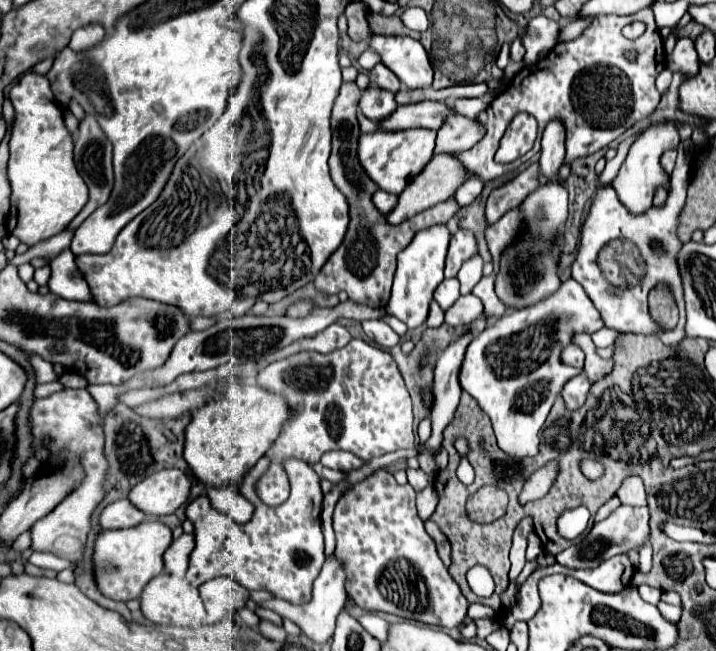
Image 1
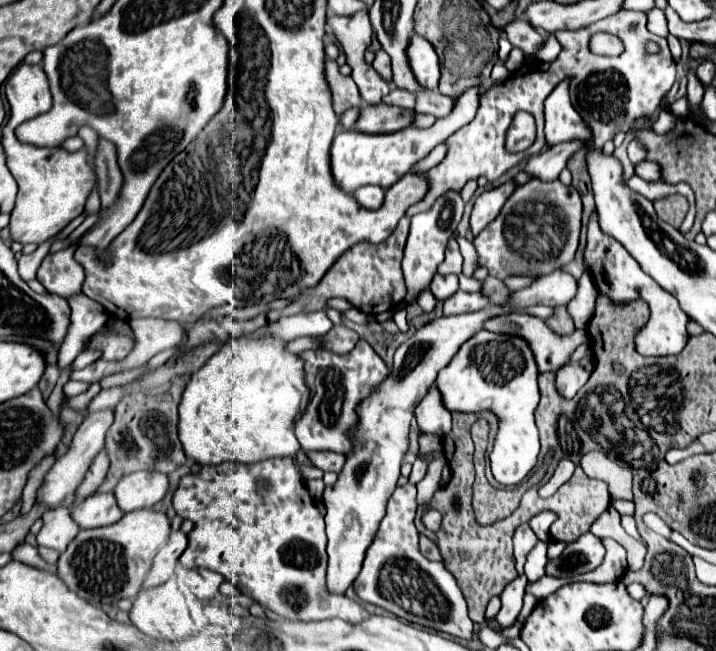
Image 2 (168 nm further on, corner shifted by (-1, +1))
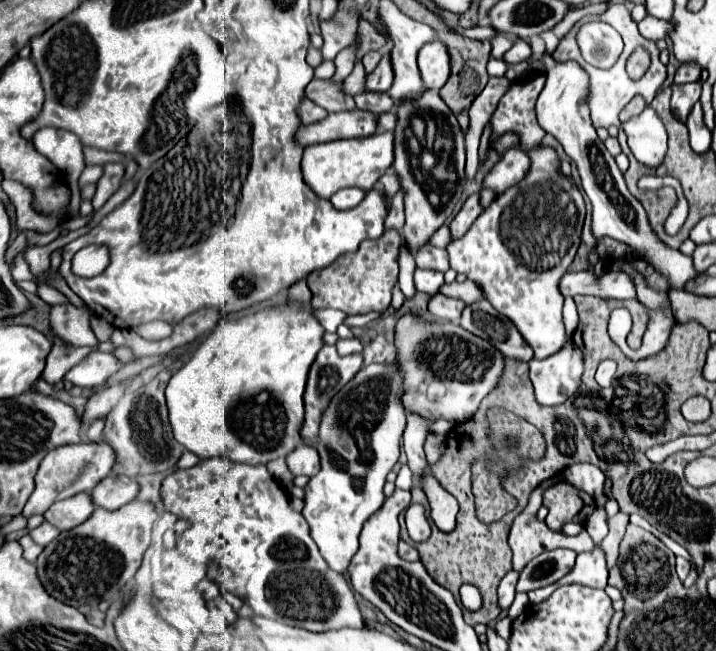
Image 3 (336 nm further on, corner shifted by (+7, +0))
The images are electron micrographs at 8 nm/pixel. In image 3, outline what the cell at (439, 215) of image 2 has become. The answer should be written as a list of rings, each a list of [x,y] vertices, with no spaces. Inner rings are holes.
[[[422,90],[414,98],[406,98],[396,104],[396,128],[394,128],[394,162],[392,168],[398,176],[400,190],[404,192],[404,208],[406,208],[406,224],[402,228],[402,236],[412,246],[414,250],[424,246],[430,236],[434,234],[436,228],[440,228],[446,218],[452,214],[460,194],[462,194],[462,184],[466,180],[464,174],[464,164],[466,164],[466,154],[464,154],[464,134],[460,130],[460,124],[452,110],[444,104],[440,94],[436,90]]]

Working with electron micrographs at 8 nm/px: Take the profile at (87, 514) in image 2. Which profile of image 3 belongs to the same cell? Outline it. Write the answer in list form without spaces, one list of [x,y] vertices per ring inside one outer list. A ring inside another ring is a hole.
[[[76,494],[72,498],[52,504],[52,508],[48,508],[44,512],[44,518],[58,530],[72,530],[74,526],[78,526],[80,522],[90,518],[92,510],[94,510],[94,506],[92,506],[92,500],[88,498],[88,494]]]

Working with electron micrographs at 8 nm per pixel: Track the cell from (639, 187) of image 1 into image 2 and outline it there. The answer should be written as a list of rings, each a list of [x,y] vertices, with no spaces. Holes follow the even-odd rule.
[[[632,141],[630,145],[628,145],[628,157],[630,157],[630,161],[632,161],[632,165],[638,165],[640,161],[644,161],[646,159],[646,145],[644,143],[640,143],[640,141]]]

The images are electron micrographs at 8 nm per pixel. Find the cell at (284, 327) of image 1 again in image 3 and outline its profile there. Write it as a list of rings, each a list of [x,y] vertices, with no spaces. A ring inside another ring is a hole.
[[[326,308],[326,310],[316,310],[316,318],[320,320],[320,324],[324,326],[326,332],[336,332],[336,328],[344,322],[346,314],[340,312],[340,310],[332,310],[332,308]]]

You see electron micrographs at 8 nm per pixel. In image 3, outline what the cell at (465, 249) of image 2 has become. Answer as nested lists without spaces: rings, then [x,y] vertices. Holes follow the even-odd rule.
[[[446,224],[440,226],[440,228],[430,236],[430,244],[438,246],[438,248],[446,248],[446,244],[448,244],[450,240],[452,240],[452,238],[450,238],[450,234],[448,234],[448,226],[446,226]]]

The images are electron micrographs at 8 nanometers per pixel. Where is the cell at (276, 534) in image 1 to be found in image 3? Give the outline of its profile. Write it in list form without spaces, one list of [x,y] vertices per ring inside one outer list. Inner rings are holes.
[[[228,458],[202,460],[194,468],[176,470],[174,474],[170,474],[162,484],[162,500],[164,500],[164,506],[166,506],[168,512],[172,512],[178,518],[184,518],[184,520],[190,522],[190,528],[184,534],[180,534],[180,538],[178,538],[178,544],[176,544],[178,552],[182,552],[184,556],[188,556],[190,560],[194,560],[198,564],[204,564],[206,566],[206,576],[210,580],[218,582],[218,584],[224,584],[228,588],[228,592],[236,594],[246,604],[250,604],[250,608],[254,610],[256,616],[264,616],[264,618],[270,618],[270,620],[276,620],[276,622],[284,622],[288,626],[298,626],[298,628],[304,628],[308,632],[326,632],[326,630],[340,630],[340,628],[362,628],[364,622],[362,622],[362,614],[358,610],[354,592],[330,592],[328,576],[326,576],[330,568],[324,562],[324,558],[320,556],[318,546],[310,536],[310,528],[308,528],[304,516],[290,508],[288,494],[282,490],[282,486],[274,480],[274,476],[268,472],[268,468],[264,464],[242,464],[242,462],[232,462]]]

